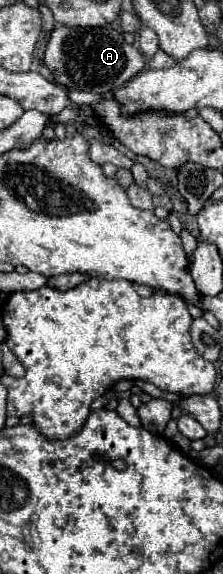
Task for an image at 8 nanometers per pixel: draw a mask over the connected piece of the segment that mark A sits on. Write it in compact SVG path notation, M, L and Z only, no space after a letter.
M61 24L51 32L43 62L53 72L55 80L69 86L69 90L87 90L101 96L111 96L145 66L143 54L133 44L127 44L119 30L111 26L69 28Z

